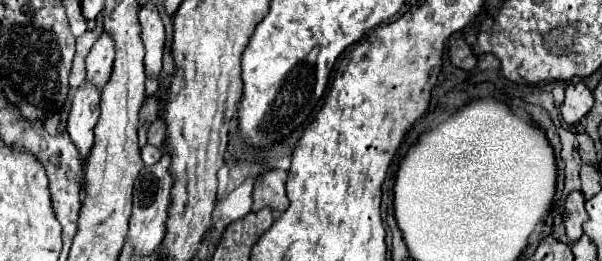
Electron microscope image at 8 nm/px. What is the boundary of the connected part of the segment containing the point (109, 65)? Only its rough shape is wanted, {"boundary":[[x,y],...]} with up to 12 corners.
{"boundary":[[103,33],[87,57],[87,79],[103,87],[113,73],[115,39]]}

